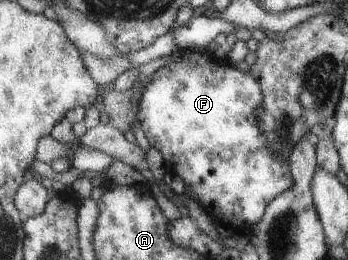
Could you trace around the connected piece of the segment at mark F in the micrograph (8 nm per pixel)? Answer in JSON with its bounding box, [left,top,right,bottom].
[138,50,292,234]

